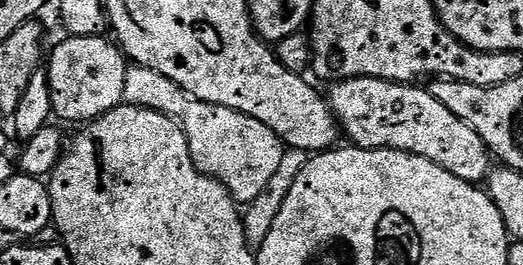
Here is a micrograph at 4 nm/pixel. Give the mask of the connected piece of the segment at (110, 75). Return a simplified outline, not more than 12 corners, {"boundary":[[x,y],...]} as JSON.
{"boundary":[[104,35],[53,49],[56,119],[87,125],[124,103],[129,64]]}

